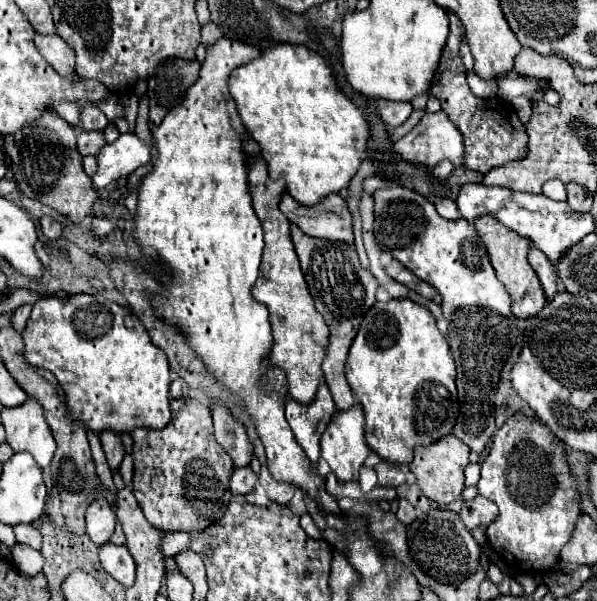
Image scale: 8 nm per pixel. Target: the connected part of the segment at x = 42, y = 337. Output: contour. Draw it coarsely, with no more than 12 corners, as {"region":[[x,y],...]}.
{"region":[[102,294],[42,296],[22,332],[88,430],[160,430],[170,366]]}

